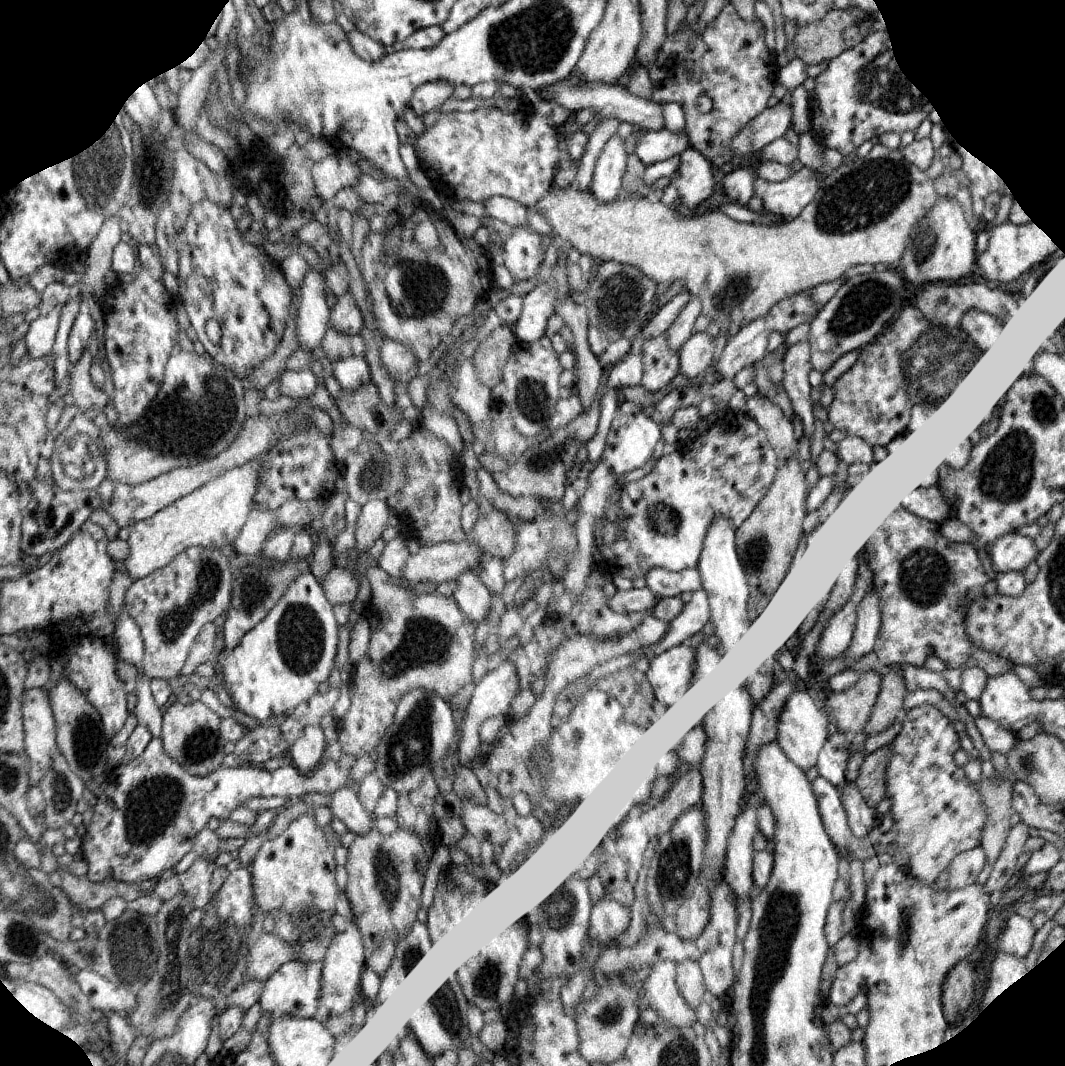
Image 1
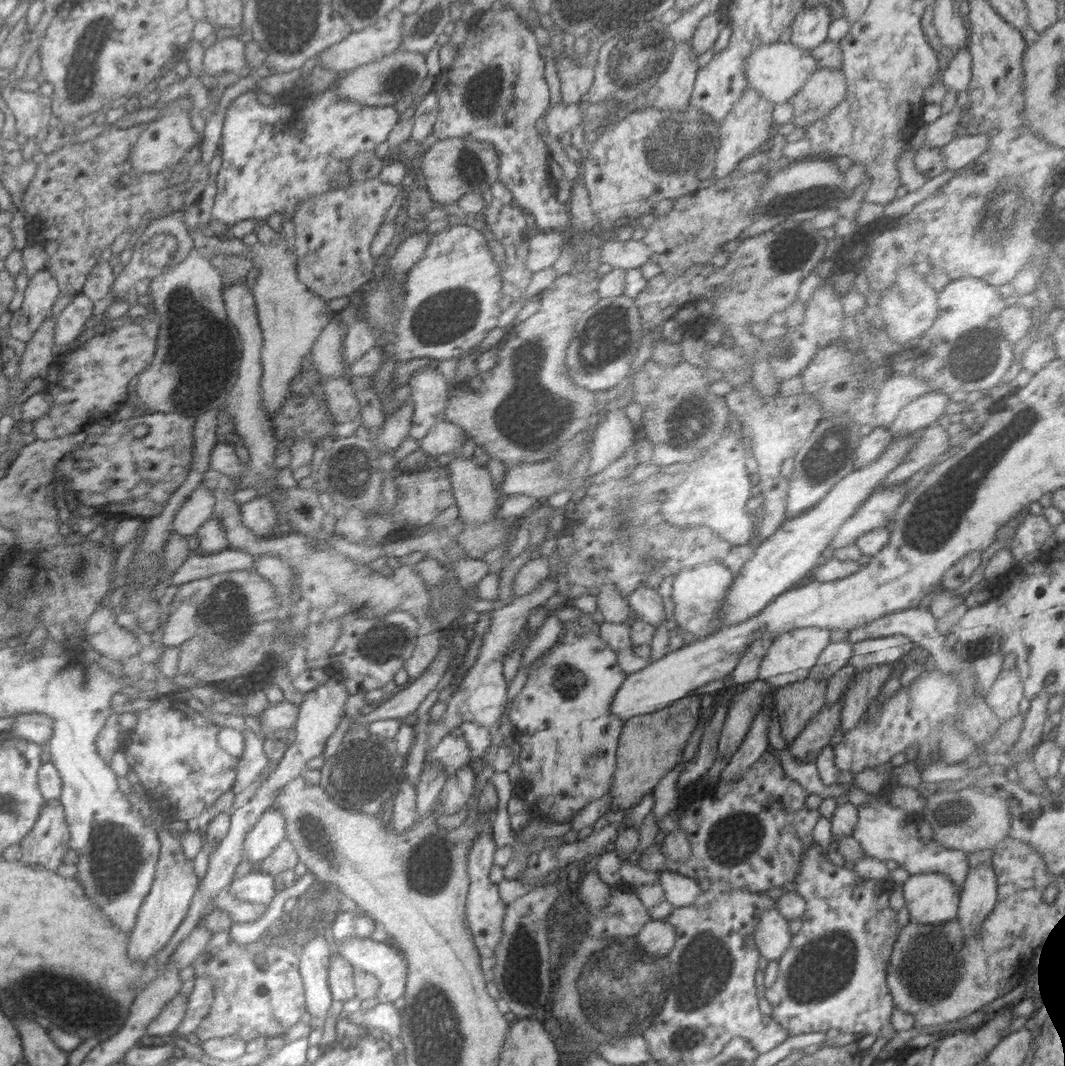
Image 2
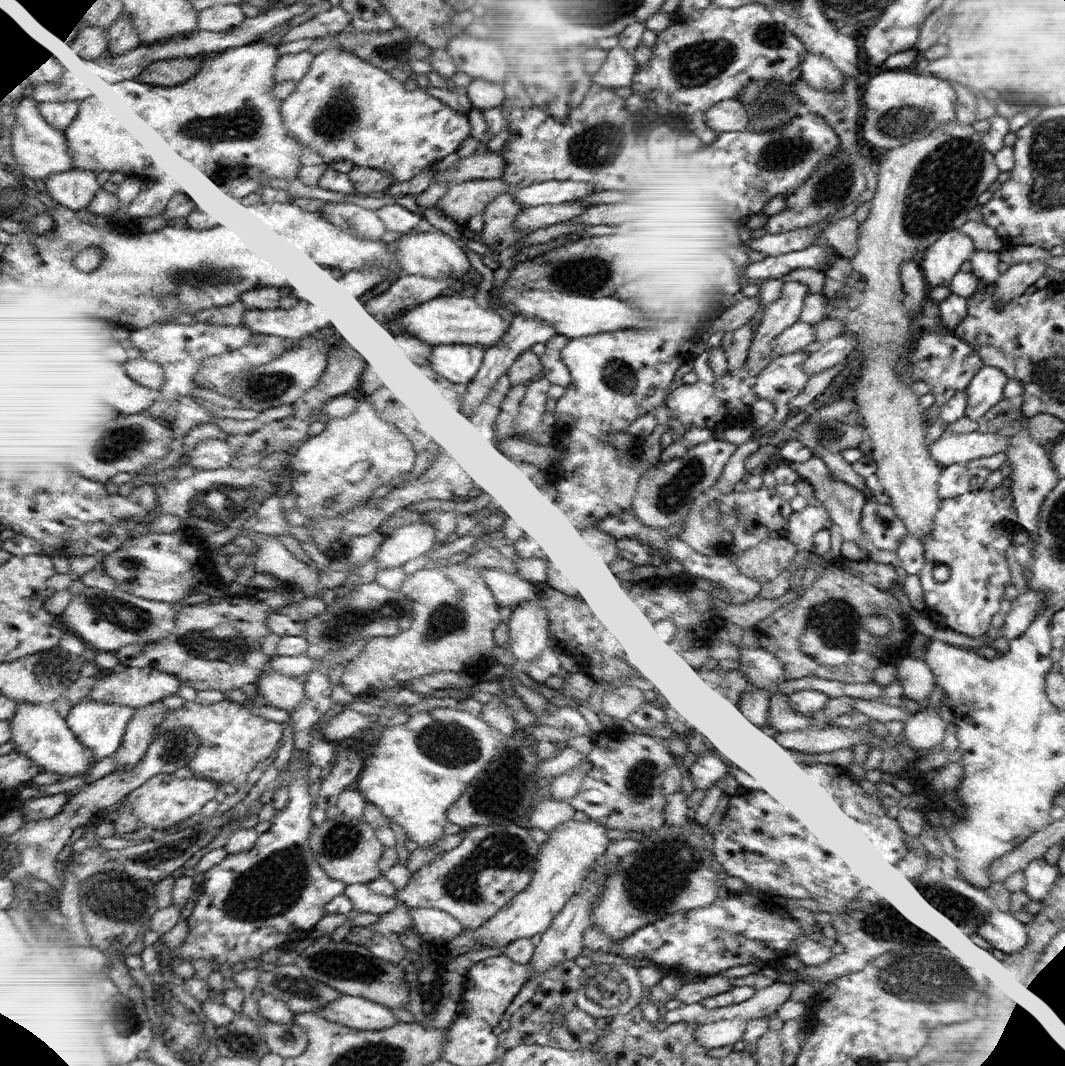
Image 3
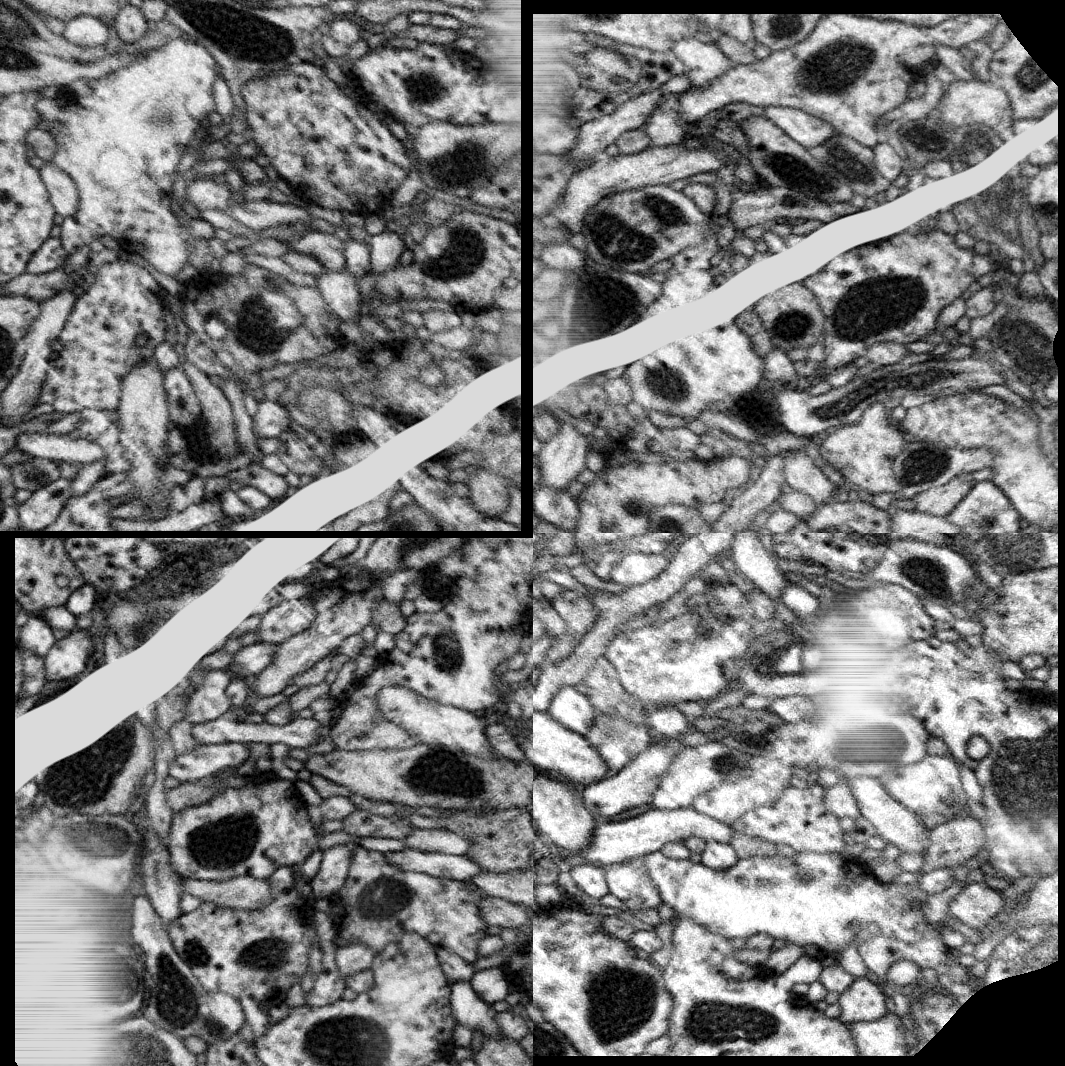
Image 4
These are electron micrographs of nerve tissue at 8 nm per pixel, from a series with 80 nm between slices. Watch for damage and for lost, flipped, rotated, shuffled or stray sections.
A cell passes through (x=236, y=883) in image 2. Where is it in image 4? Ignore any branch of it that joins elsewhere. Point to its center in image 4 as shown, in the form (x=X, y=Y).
(x=43, y=507)

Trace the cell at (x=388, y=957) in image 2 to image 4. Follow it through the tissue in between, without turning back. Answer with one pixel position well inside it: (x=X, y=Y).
(x=68, y=658)

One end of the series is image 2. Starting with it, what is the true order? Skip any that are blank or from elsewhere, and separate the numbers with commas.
2, 1, 3, 4

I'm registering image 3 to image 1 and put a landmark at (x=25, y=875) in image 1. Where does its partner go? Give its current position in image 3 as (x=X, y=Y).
(x=192, y=1013)

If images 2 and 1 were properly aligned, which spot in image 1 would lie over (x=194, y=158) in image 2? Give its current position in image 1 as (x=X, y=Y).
(x=28, y=538)

